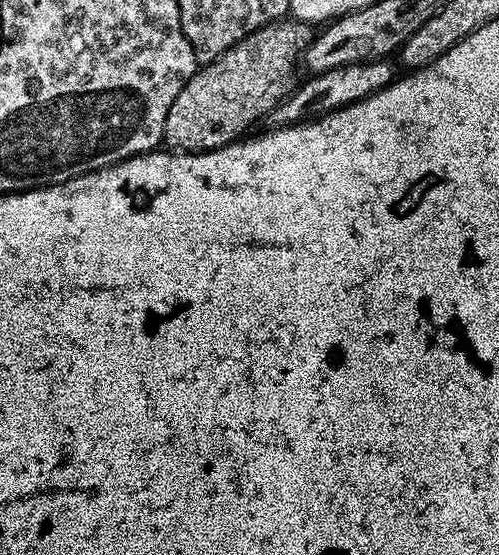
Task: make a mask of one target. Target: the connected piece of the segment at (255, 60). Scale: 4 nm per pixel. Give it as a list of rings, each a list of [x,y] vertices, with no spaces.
[[[287,17],[282,21],[266,23],[264,27],[249,33],[240,43],[221,53],[221,57],[217,57],[212,63],[200,66],[195,76],[181,89],[181,93],[177,93],[173,105],[169,105],[163,143],[176,153],[194,153],[216,151],[227,143],[236,142],[246,132],[243,131],[246,127],[253,126],[258,119],[266,120],[268,113],[291,94],[297,83],[295,66],[300,66],[303,52],[310,46],[312,38],[312,24]]]

